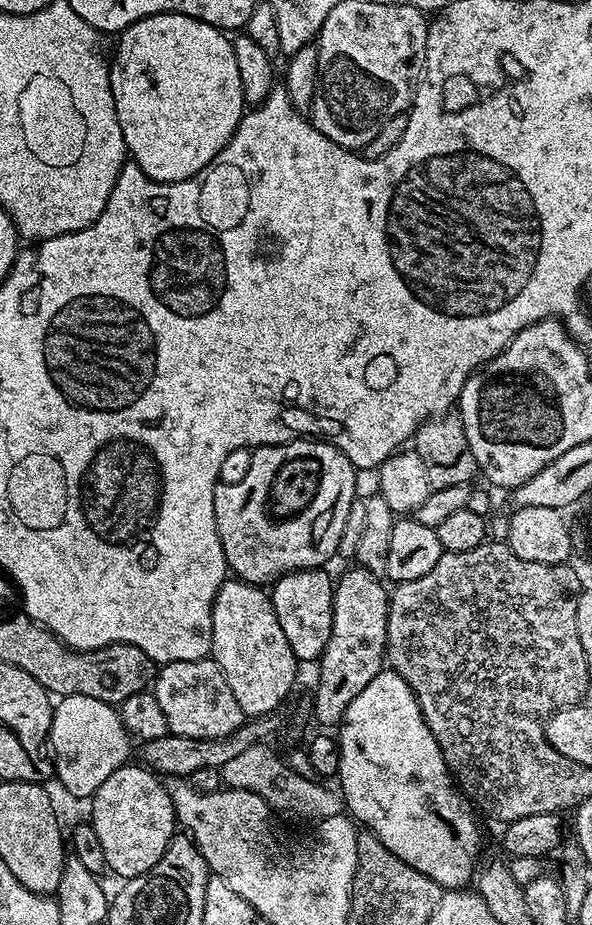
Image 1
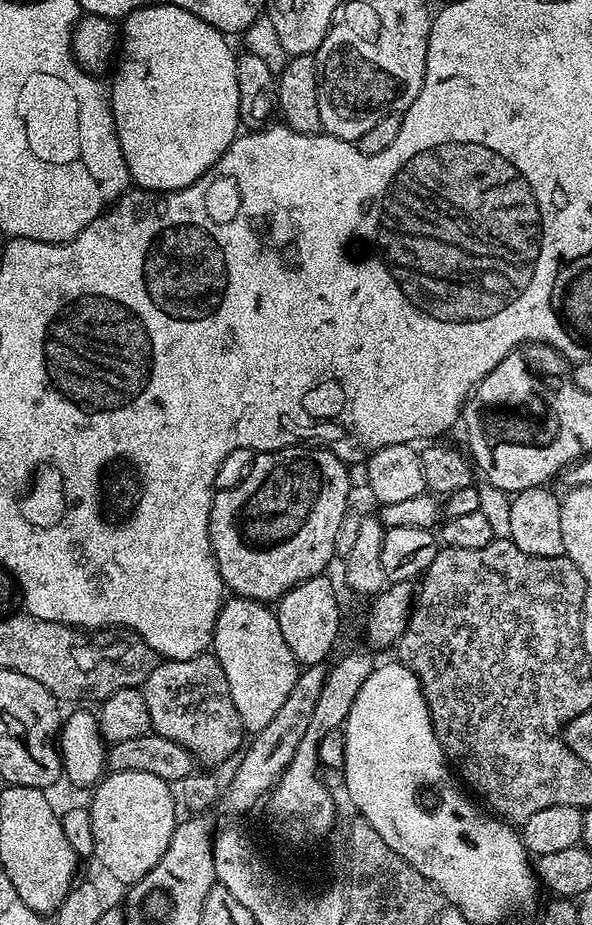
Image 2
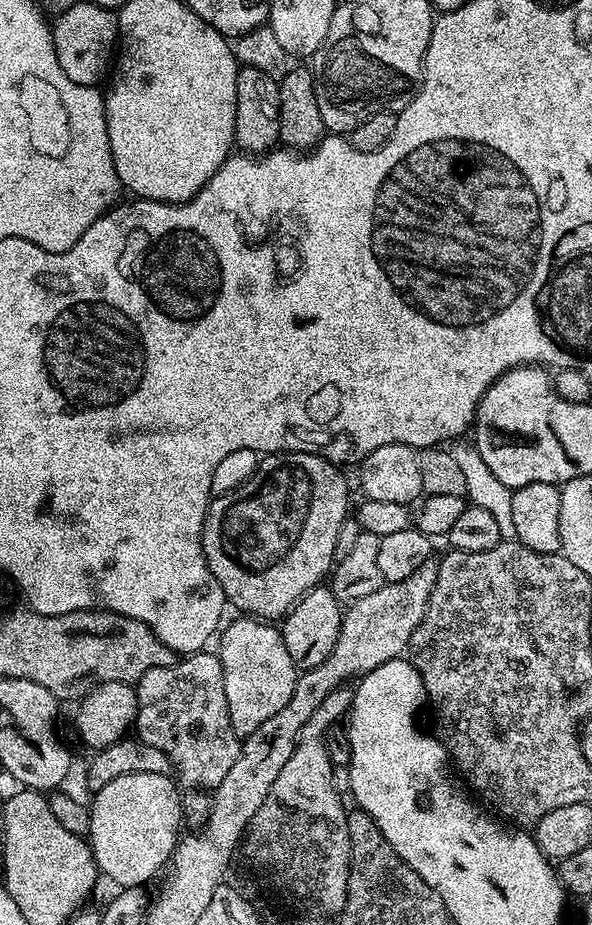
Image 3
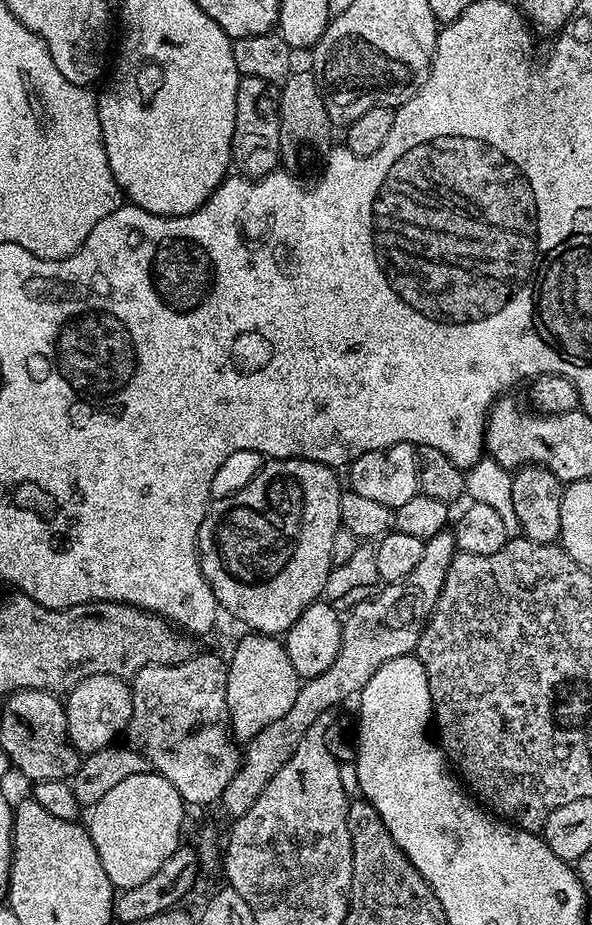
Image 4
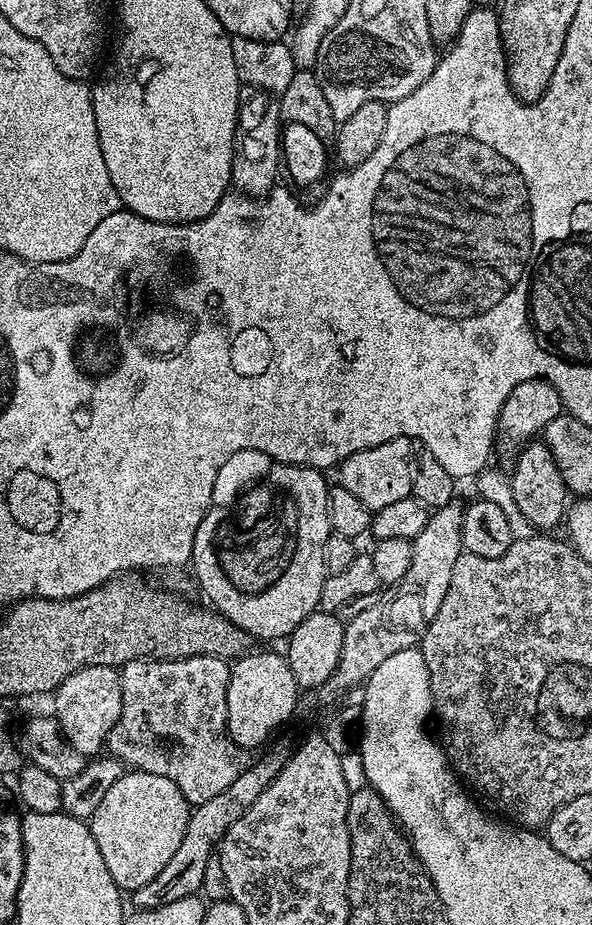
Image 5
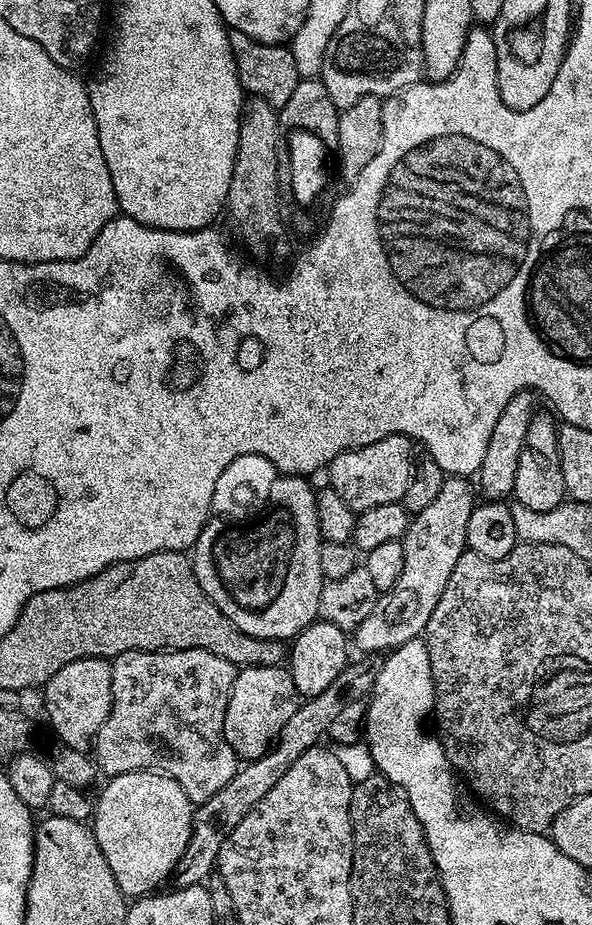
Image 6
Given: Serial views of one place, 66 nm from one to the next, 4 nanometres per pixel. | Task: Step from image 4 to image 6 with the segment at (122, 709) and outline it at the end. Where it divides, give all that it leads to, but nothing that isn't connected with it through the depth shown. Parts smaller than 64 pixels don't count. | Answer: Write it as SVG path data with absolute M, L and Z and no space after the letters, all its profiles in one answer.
M103 656L82 658L62 666L54 678L42 686L44 708L56 731L59 743L66 748L88 752L93 747L98 730L108 720L112 705L112 665Z

